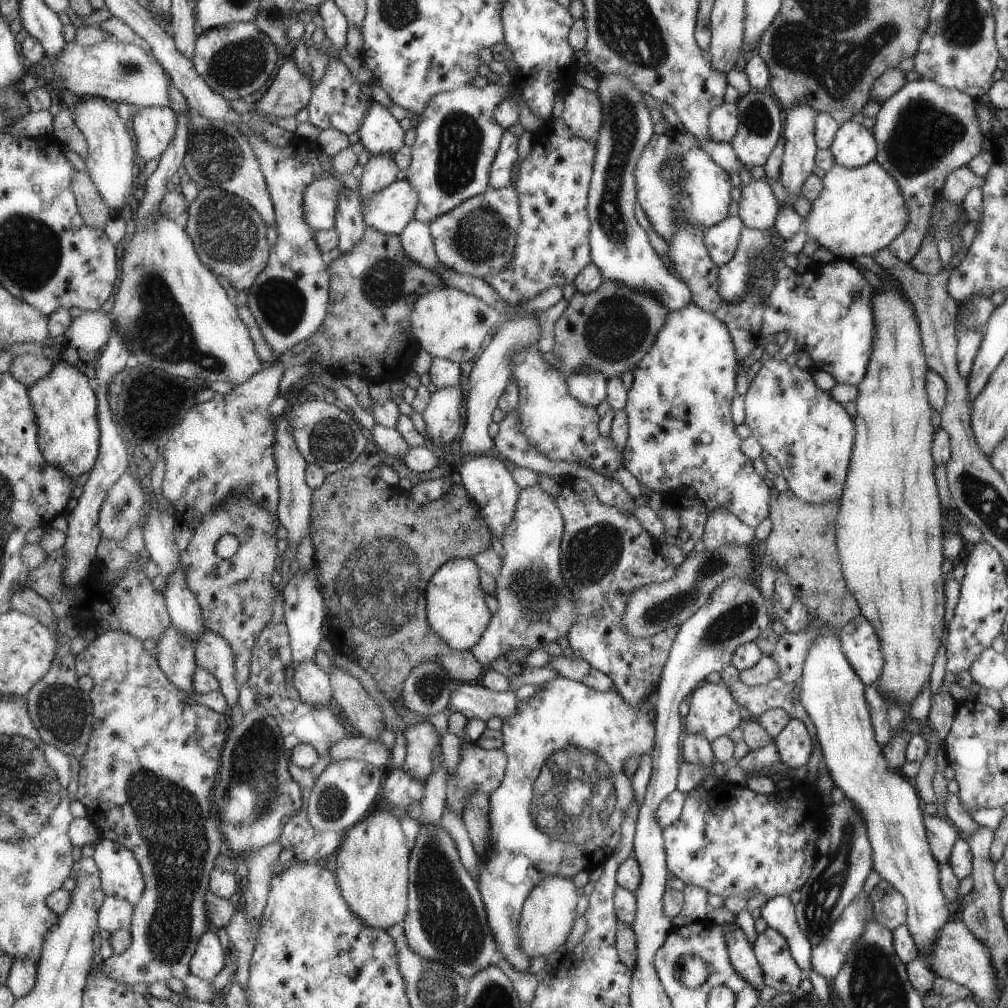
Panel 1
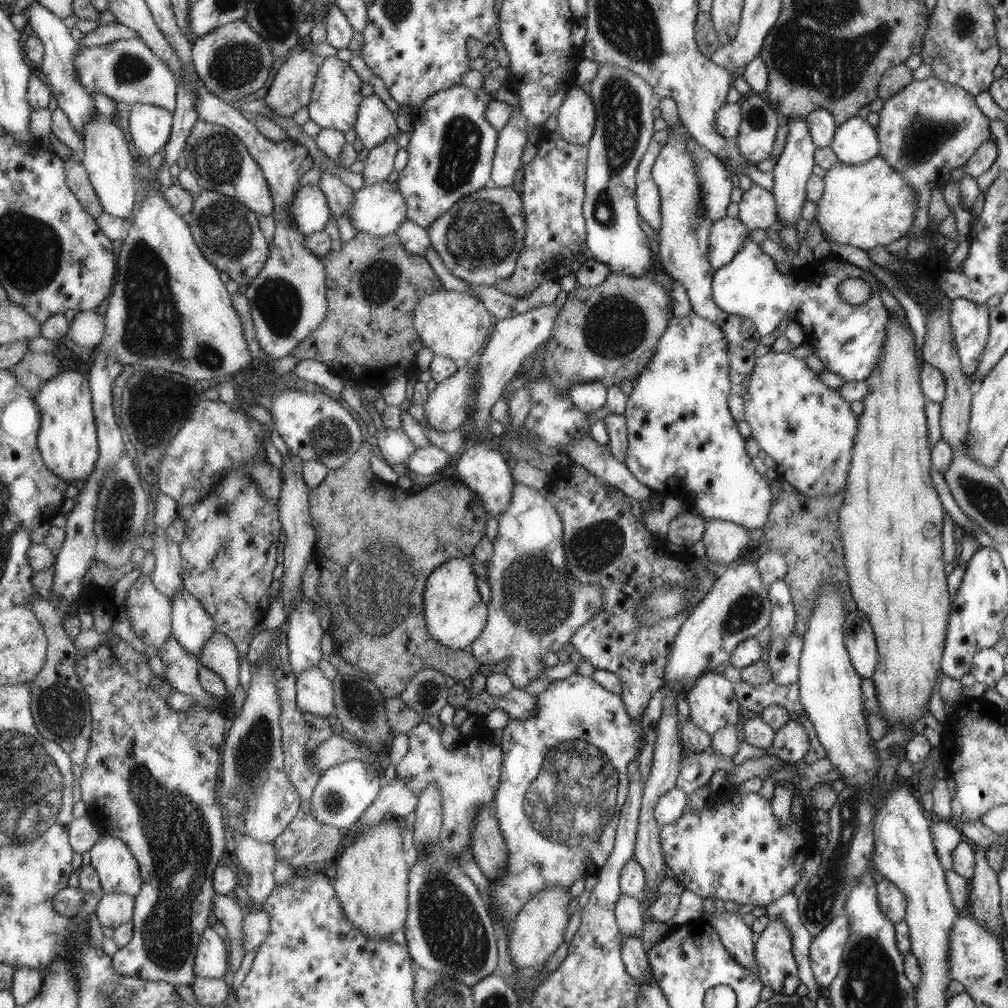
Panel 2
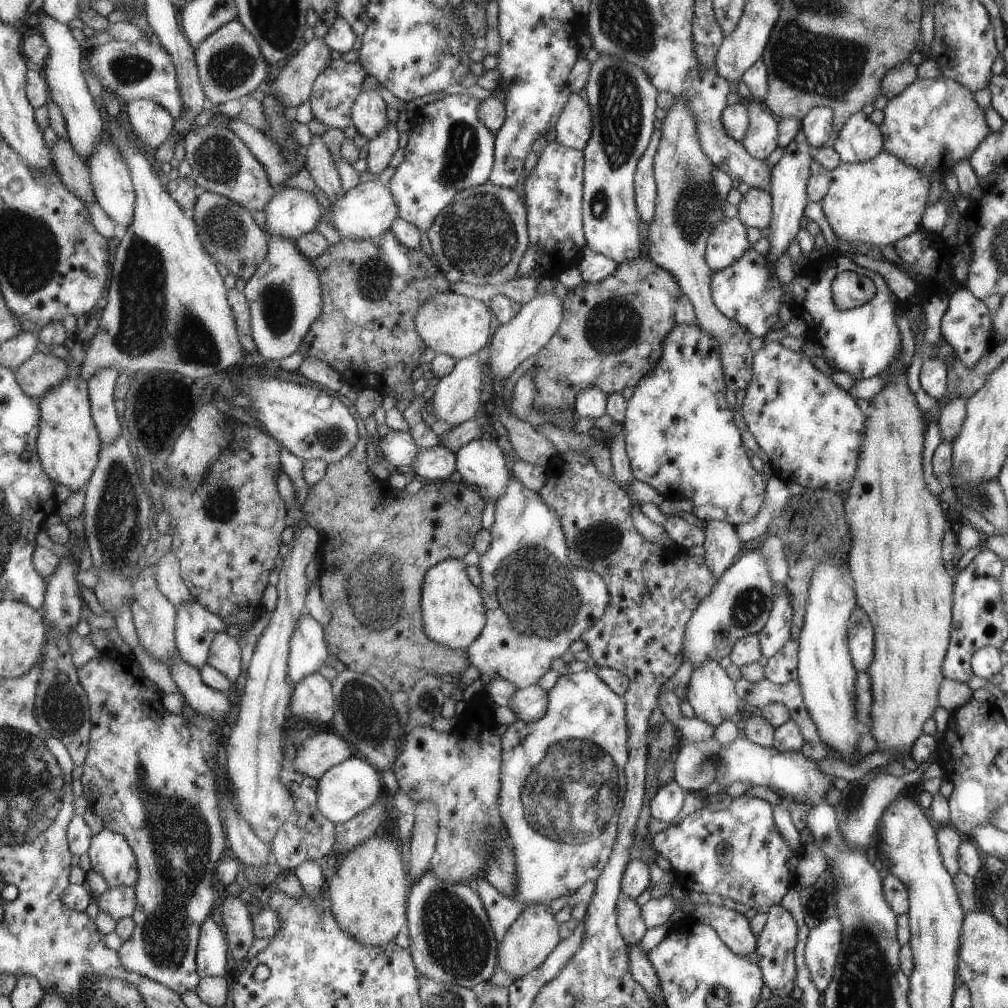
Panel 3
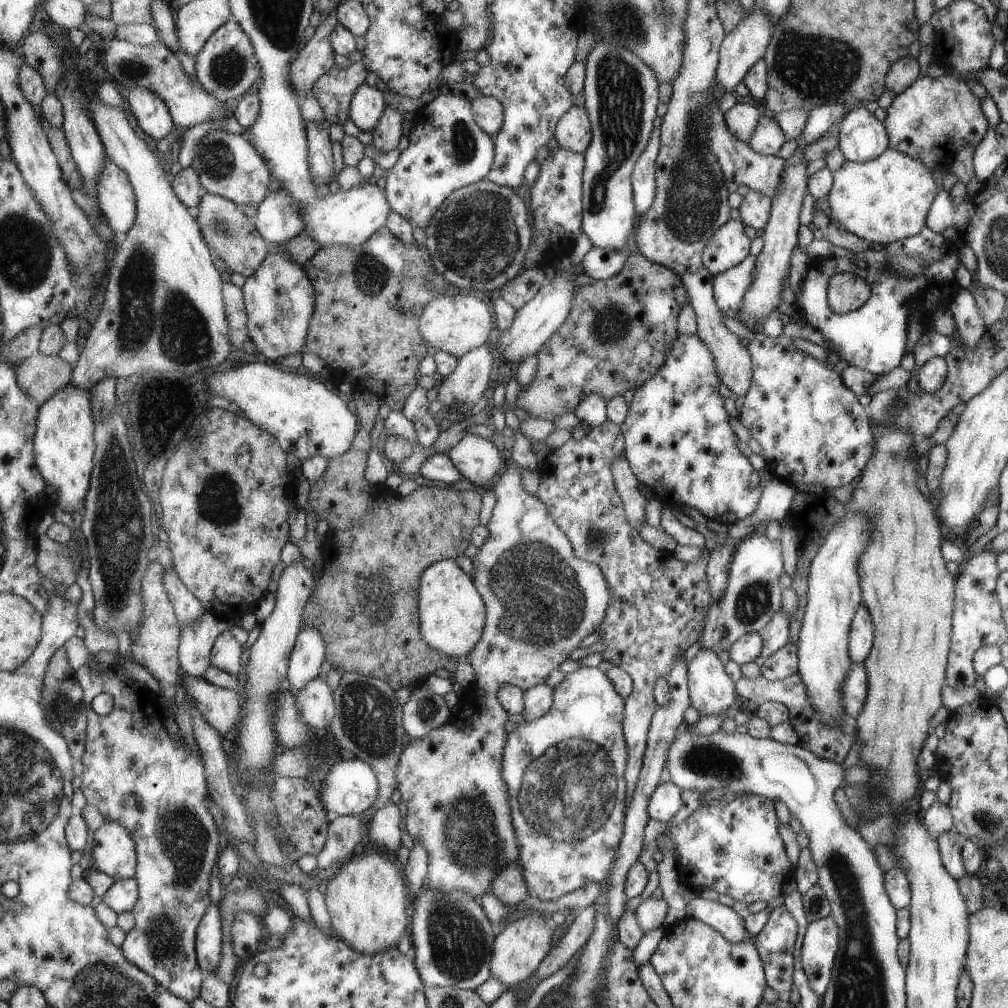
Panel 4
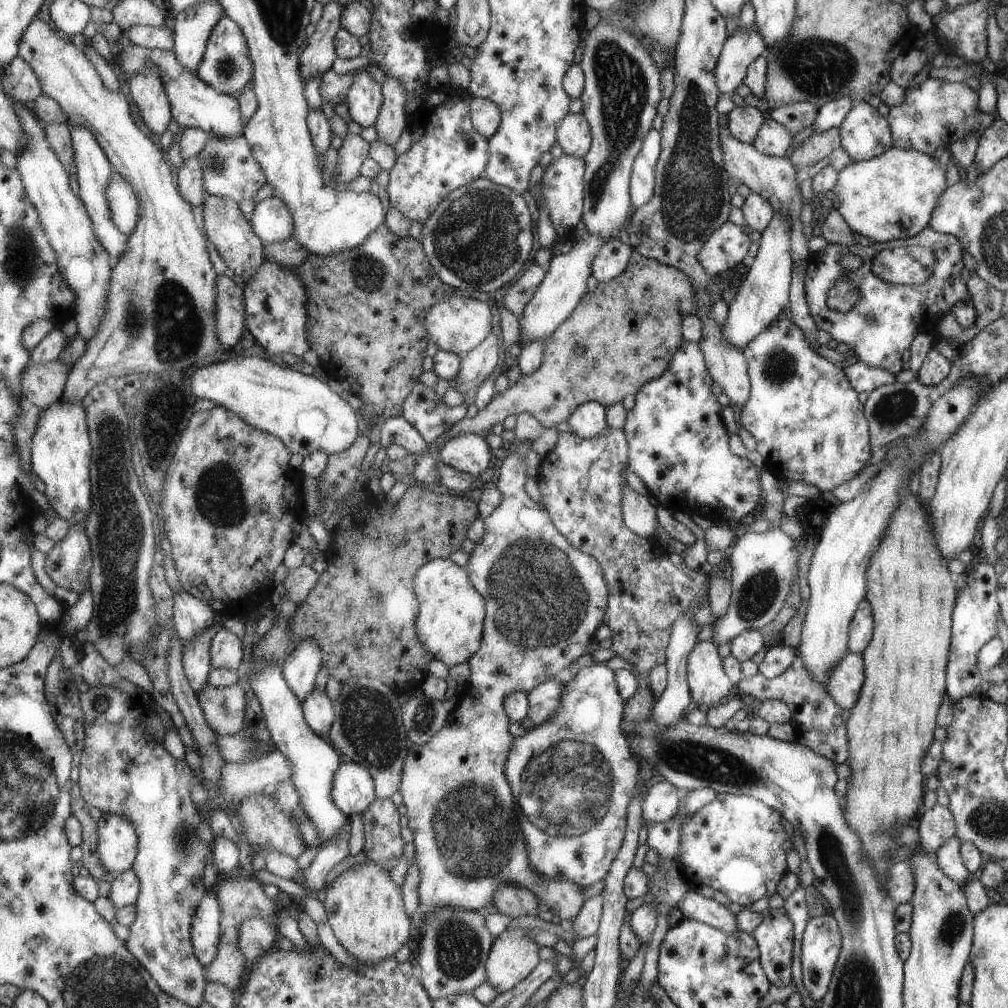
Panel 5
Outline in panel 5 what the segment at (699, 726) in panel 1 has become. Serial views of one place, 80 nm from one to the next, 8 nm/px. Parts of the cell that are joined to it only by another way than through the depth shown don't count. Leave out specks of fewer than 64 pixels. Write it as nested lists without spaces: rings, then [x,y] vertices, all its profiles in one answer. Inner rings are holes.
[[[711,641],[693,645],[686,658],[686,669],[690,699],[697,708],[704,711],[704,708],[709,708],[729,694],[731,682],[724,668],[721,668],[717,647]]]

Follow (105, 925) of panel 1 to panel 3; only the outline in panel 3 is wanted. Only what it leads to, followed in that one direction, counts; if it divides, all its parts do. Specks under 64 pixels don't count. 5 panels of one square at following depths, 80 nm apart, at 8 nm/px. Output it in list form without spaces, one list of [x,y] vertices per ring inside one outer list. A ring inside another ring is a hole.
[[[109,888],[102,893],[97,904],[99,910],[109,914],[116,922],[125,917],[132,917],[136,909],[136,888]]]

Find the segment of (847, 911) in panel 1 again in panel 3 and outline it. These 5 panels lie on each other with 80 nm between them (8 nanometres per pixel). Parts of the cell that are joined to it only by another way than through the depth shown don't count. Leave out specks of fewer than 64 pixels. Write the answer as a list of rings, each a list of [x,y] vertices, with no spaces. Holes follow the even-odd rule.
[[[837,917],[822,920],[816,927],[810,928],[804,948],[804,961],[810,978],[819,992],[823,992],[828,982],[833,978],[833,967],[841,948],[841,923]]]

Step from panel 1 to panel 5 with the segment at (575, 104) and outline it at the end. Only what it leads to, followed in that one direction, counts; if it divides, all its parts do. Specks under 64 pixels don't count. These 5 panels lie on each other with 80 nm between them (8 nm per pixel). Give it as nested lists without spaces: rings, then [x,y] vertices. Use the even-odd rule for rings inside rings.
[[[569,113],[558,128],[558,144],[563,152],[582,157],[591,148],[592,133],[583,113]]]

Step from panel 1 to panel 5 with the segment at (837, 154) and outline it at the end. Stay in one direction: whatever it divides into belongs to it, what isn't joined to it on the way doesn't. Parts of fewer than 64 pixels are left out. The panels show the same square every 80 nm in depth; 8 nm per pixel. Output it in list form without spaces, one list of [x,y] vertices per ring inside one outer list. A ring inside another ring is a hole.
[[[869,103],[853,104],[839,124],[838,133],[840,147],[850,156],[851,161],[869,160],[892,147],[892,136],[887,119],[880,116],[876,108],[871,107]]]

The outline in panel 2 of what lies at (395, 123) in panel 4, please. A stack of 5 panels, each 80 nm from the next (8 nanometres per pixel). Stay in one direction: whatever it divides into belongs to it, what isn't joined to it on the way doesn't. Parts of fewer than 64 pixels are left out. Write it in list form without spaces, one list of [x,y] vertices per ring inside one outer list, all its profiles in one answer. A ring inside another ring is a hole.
[[[397,136],[389,137],[377,148],[371,149],[363,172],[364,184],[374,185],[385,182],[391,176],[391,172],[396,170],[396,156],[399,149]]]

